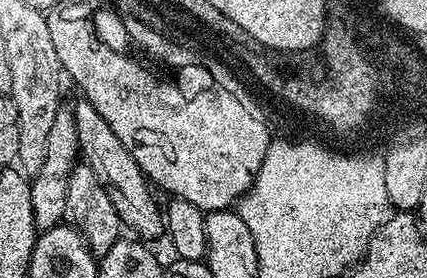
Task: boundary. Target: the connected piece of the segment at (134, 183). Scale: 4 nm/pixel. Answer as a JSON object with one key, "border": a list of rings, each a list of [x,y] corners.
{"border":[[[87,99],[78,100],[77,105],[72,105],[71,111],[75,118],[75,130],[79,134],[80,155],[84,163],[95,170],[95,178],[99,178],[103,190],[107,190],[107,198],[111,198],[111,206],[115,206],[122,225],[128,231],[130,228],[133,231],[130,233],[136,234],[142,241],[153,242],[149,240],[165,232],[165,221],[159,204],[157,208],[156,198],[149,193],[149,179],[145,177],[135,158],[131,158],[127,146],[123,146],[123,142],[119,142],[117,135],[112,132],[111,126],[107,126],[99,110],[95,110],[95,106],[91,106]]]}

